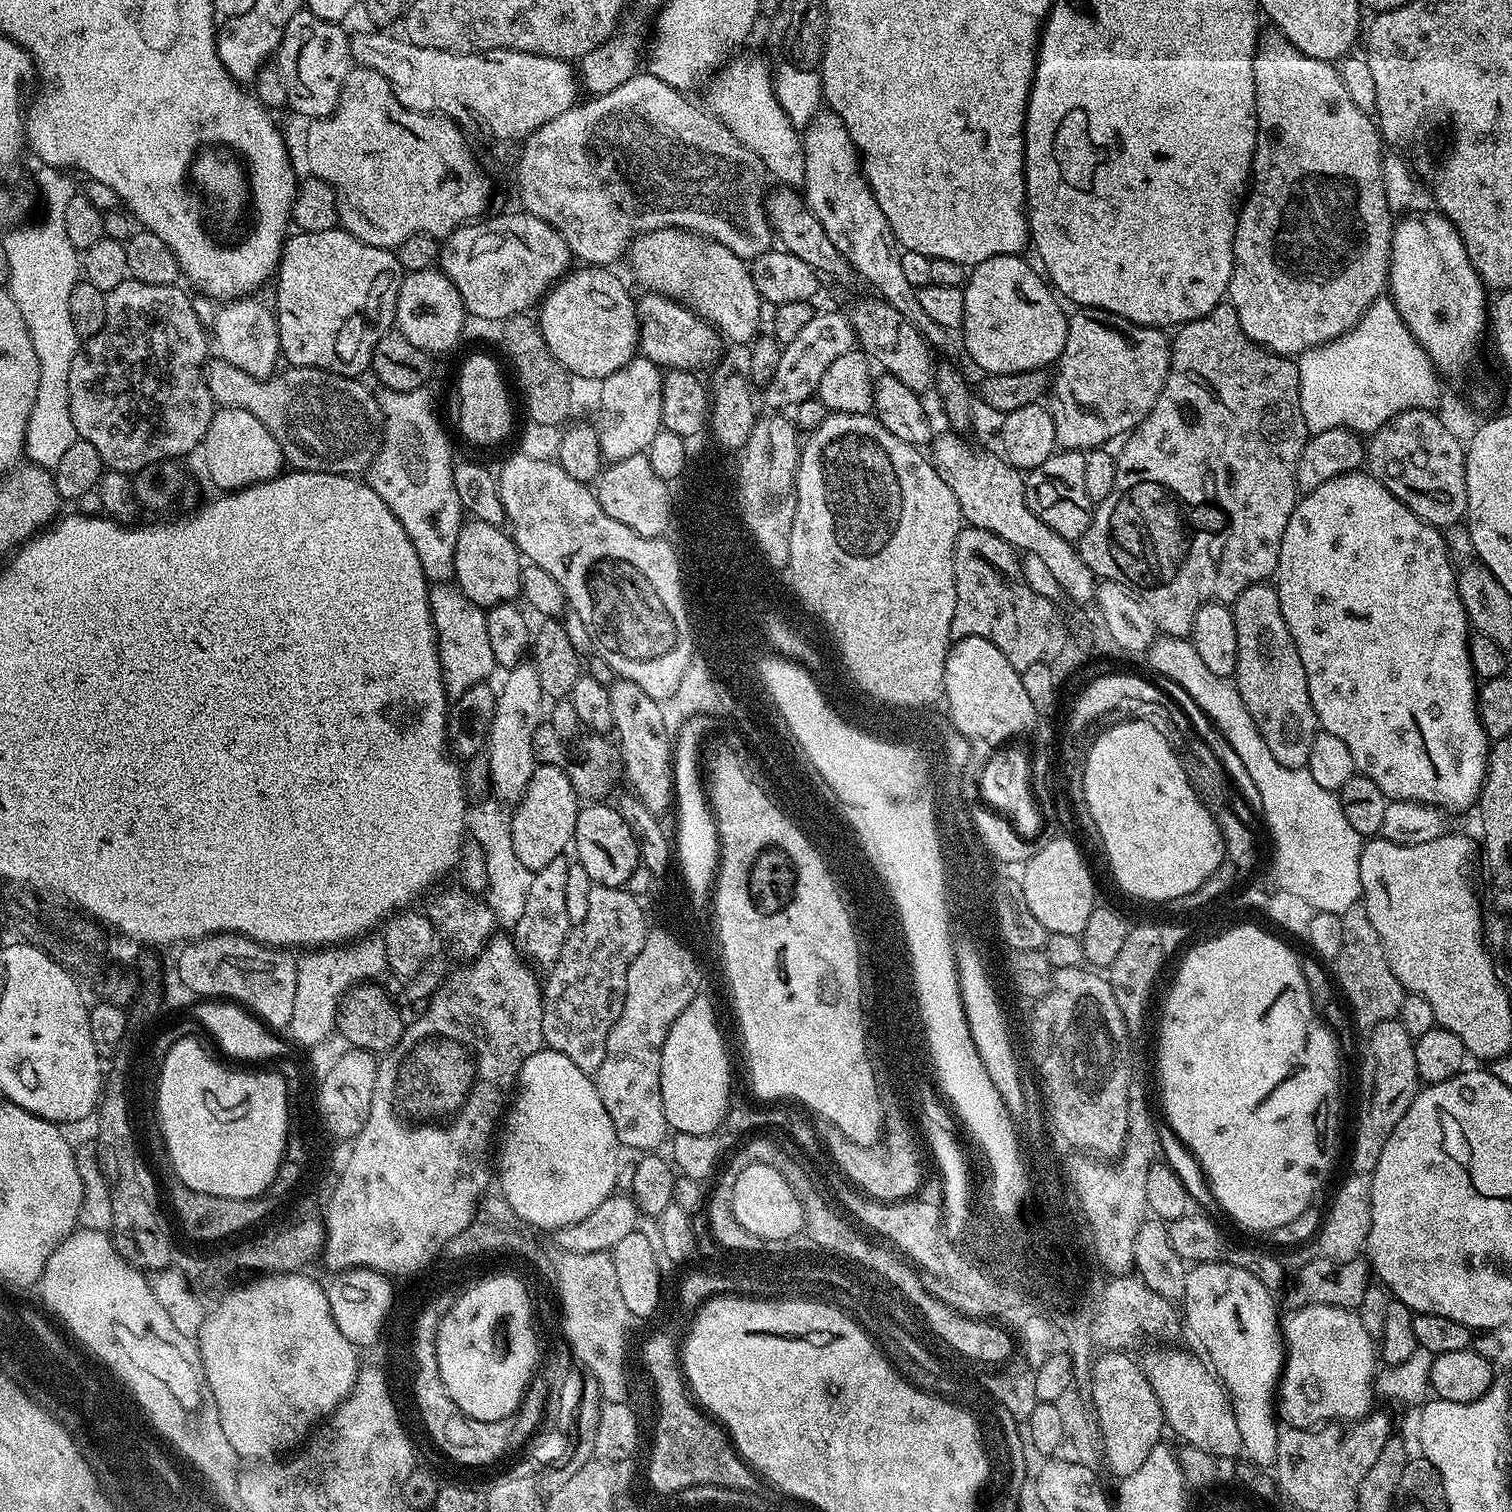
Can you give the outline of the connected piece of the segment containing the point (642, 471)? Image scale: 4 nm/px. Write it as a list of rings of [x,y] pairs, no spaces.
[[[641,454],[611,461],[595,481],[594,491],[602,510],[606,510],[610,518],[622,522],[622,526],[630,526],[630,530],[638,534],[653,536],[664,528],[667,516],[666,483],[667,480],[654,474],[654,466],[650,466],[647,455]]]

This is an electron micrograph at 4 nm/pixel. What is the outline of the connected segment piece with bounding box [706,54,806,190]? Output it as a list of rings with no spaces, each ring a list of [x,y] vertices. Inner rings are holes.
[[[743,55],[729,60],[711,77],[707,85],[706,104],[715,109],[718,120],[730,130],[730,134],[762,160],[771,177],[777,176],[785,188],[803,189],[806,154],[801,133],[792,125],[790,118],[786,118],[782,106],[778,106],[778,98],[772,89],[773,73],[770,68],[756,56]]]

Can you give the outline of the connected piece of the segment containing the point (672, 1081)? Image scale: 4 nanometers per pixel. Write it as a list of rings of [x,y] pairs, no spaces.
[[[698,994],[674,1018],[674,1026],[670,1026],[670,1034],[666,1034],[666,1042],[662,1046],[662,1106],[666,1110],[666,1122],[673,1133],[713,1135],[716,1127],[725,1123],[729,1101],[734,1096],[732,1091],[732,1068],[728,1065],[728,1052],[724,1049],[724,1036],[720,1033],[720,1024],[716,1021],[716,1008]]]

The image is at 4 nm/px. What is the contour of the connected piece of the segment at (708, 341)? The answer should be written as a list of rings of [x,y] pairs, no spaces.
[[[645,291],[636,300],[636,321],[640,323],[639,355],[650,358],[661,370],[701,370],[720,356],[722,336],[691,308],[656,292]]]

